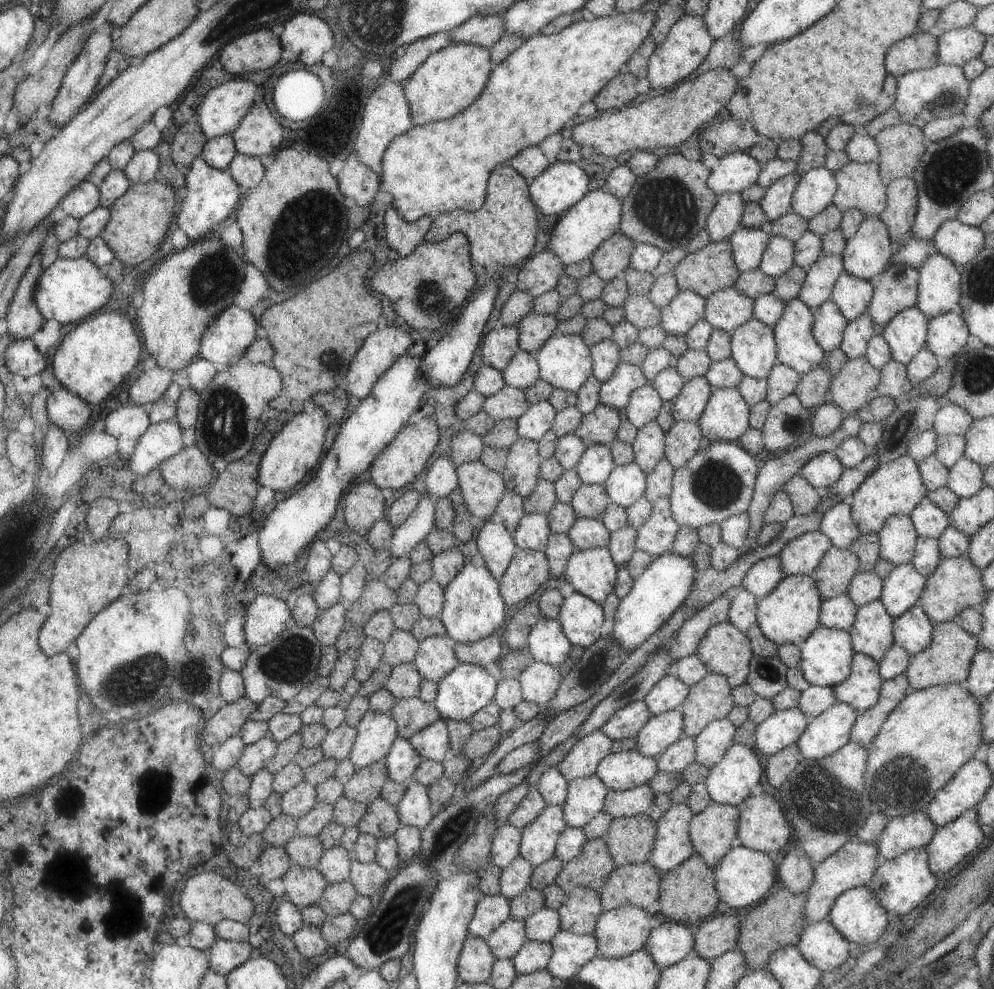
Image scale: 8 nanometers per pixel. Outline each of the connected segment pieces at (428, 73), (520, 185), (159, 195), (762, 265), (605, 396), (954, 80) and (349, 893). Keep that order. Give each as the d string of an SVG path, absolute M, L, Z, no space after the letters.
M449 44L431 54L401 85L411 125L443 120L467 108L479 96L491 68L488 50L476 45Z
M506 163L499 164L491 170L491 176L487 180L485 201L477 211L463 211L454 209L449 213L441 214L432 220L431 227L425 234L424 241L431 243L440 242L452 233L462 233L468 240L468 254L470 255L471 265L486 267L491 262L503 267L519 264L524 258L529 258L537 233L536 208L529 199L528 182L525 181L513 168Z
M152 180L131 185L108 209L107 223L99 235L88 242L82 258L97 268L108 266L113 260L126 266L148 260L167 235L176 206L173 192L165 184Z
M777 236L771 237L758 263L758 270L769 277L782 276L783 272L794 264L792 262L793 252L792 241Z
M620 363L607 380L601 383L598 402L621 412L631 392L647 383L637 365Z
M938 63L933 67L912 71L897 78L894 104L891 108L897 112L900 123L920 128L933 118L959 113L969 84L959 66Z
M347 880L339 883L327 883L319 899L314 903L328 917L348 913L351 902L355 899L356 891Z

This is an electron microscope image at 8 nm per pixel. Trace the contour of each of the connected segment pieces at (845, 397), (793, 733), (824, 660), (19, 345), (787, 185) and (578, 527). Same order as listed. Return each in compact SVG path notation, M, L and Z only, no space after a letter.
M863 355L847 359L846 364L832 377L826 400L849 415L878 396L878 381L879 372Z
M797 708L774 711L754 726L751 748L763 756L772 756L794 744L810 722Z
M820 625L798 645L799 663L798 668L803 680L807 685L818 685L819 687L835 687L840 684L850 672L850 663L854 653L850 646L848 632L836 629L827 629Z
M30 338L11 342L4 351L4 366L12 375L23 378L39 375L46 364L45 356L37 352Z
M797 172L783 176L765 189L765 193L757 202L764 215L764 220L773 223L783 214L790 211L791 196L797 185Z
M577 517L566 534L576 550L606 547L610 536L599 519L588 517Z

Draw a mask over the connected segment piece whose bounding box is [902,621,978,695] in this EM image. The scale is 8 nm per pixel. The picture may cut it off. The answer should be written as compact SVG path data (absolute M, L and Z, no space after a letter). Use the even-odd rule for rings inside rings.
M952 621L935 625L931 643L923 651L910 656L909 665L902 673L908 683L906 695L935 685L959 685L966 678L977 650L978 634L972 636L959 629Z

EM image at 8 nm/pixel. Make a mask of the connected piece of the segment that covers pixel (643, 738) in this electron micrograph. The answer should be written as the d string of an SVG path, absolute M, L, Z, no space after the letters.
M676 709L651 715L634 737L634 749L642 756L655 759L681 738L681 733L682 717Z

